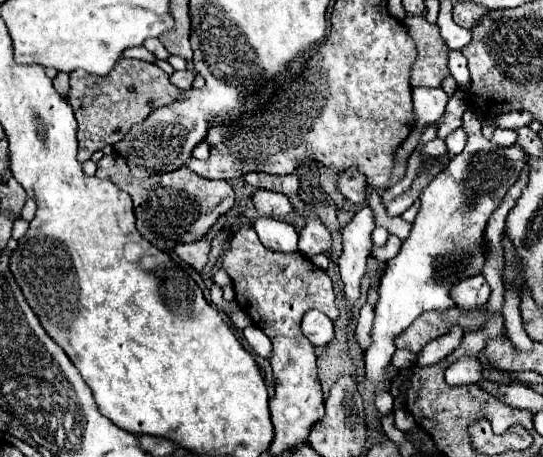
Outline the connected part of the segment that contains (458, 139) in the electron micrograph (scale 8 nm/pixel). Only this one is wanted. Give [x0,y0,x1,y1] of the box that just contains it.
[445,128,467,156]

